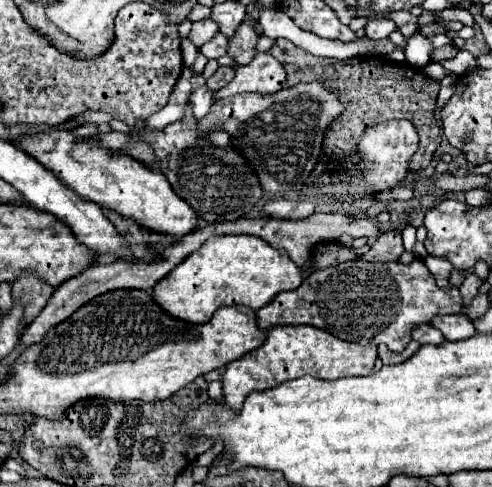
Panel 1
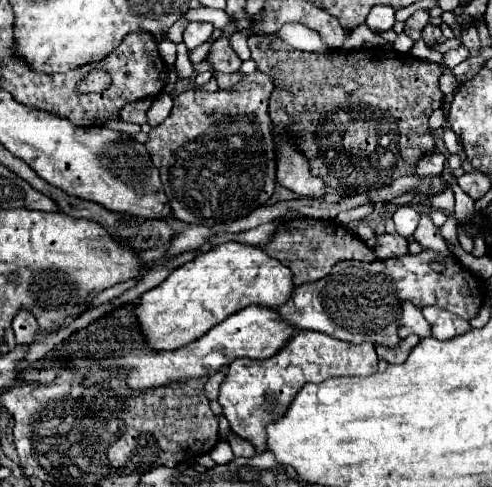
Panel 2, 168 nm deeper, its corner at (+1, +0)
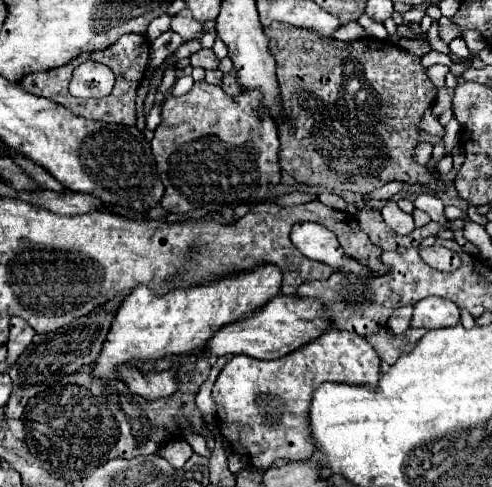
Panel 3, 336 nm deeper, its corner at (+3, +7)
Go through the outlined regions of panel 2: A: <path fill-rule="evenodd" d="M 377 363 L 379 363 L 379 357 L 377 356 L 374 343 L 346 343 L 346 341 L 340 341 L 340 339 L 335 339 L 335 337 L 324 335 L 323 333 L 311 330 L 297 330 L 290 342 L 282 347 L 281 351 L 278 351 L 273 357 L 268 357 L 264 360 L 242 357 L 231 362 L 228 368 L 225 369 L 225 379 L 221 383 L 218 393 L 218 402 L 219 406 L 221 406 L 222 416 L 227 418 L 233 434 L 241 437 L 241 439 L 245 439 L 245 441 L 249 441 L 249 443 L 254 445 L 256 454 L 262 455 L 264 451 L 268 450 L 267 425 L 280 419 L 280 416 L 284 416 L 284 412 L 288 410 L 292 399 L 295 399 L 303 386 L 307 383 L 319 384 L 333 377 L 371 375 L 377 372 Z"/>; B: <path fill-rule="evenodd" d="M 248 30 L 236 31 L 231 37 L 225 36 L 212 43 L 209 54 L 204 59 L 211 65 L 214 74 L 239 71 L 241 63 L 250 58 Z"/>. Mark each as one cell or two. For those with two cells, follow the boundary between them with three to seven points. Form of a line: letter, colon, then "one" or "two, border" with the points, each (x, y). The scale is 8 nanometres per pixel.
A: one
B: two, border (229, 38), (228, 41), (241, 62)

